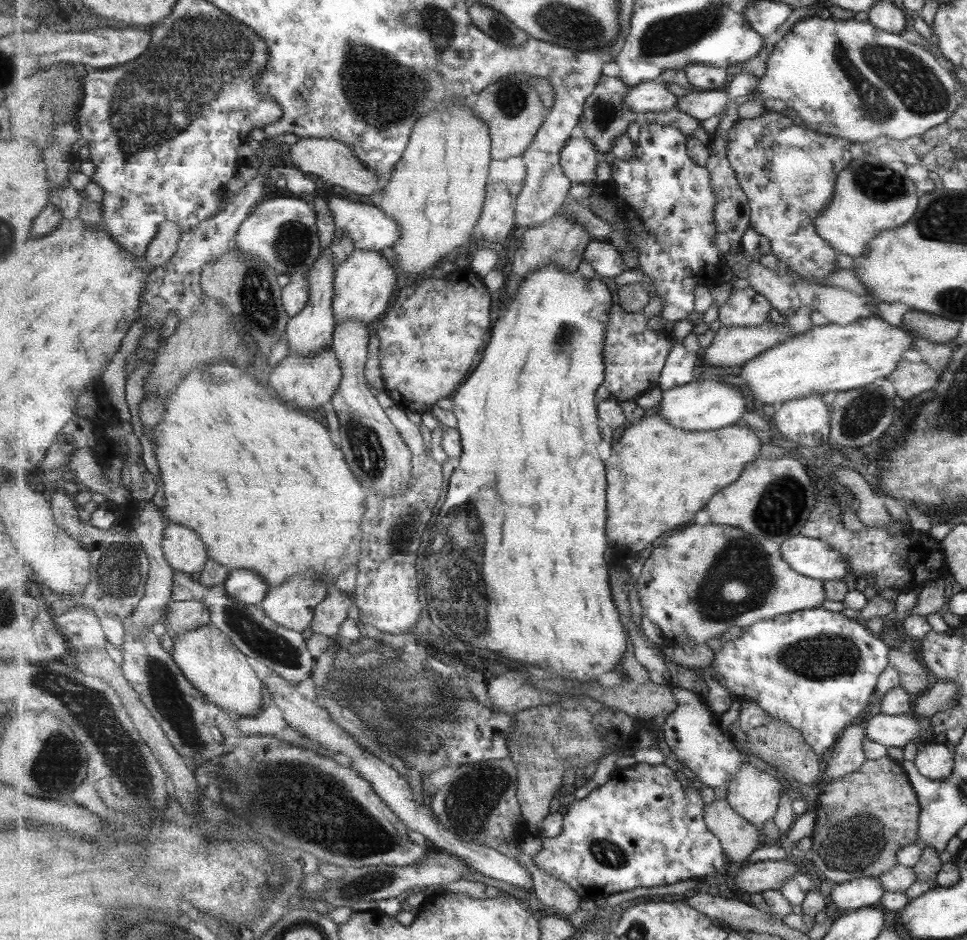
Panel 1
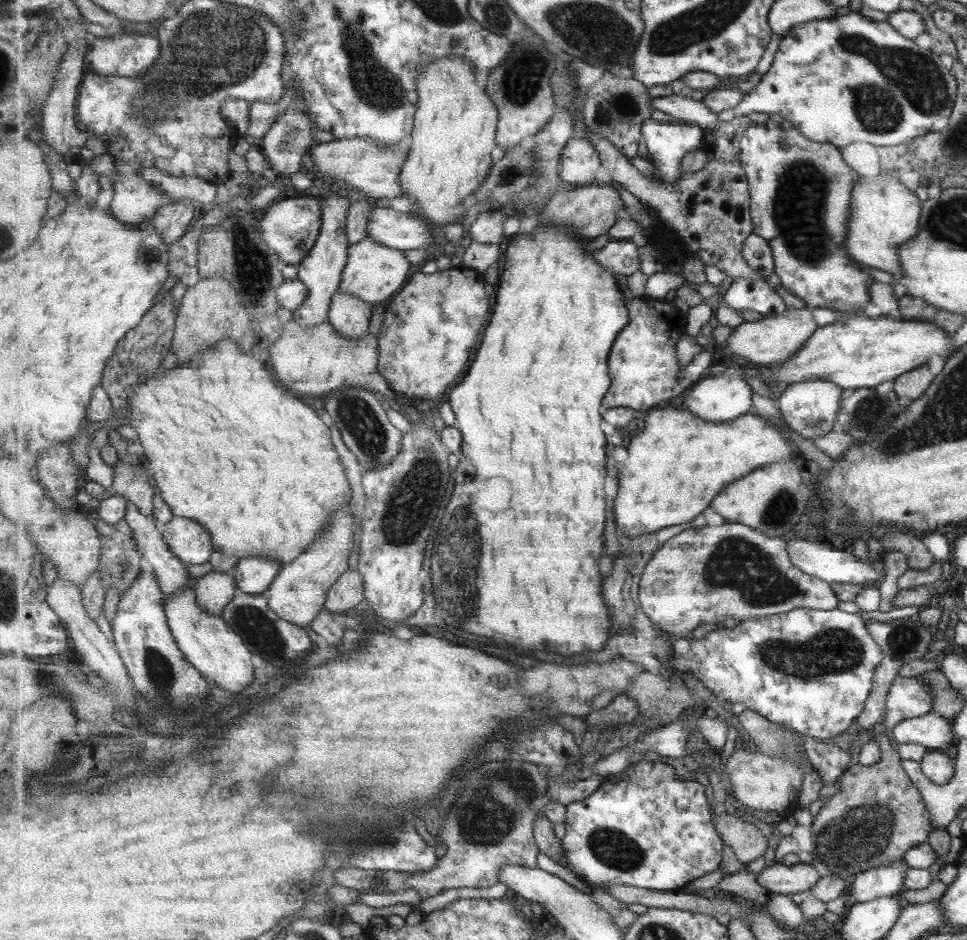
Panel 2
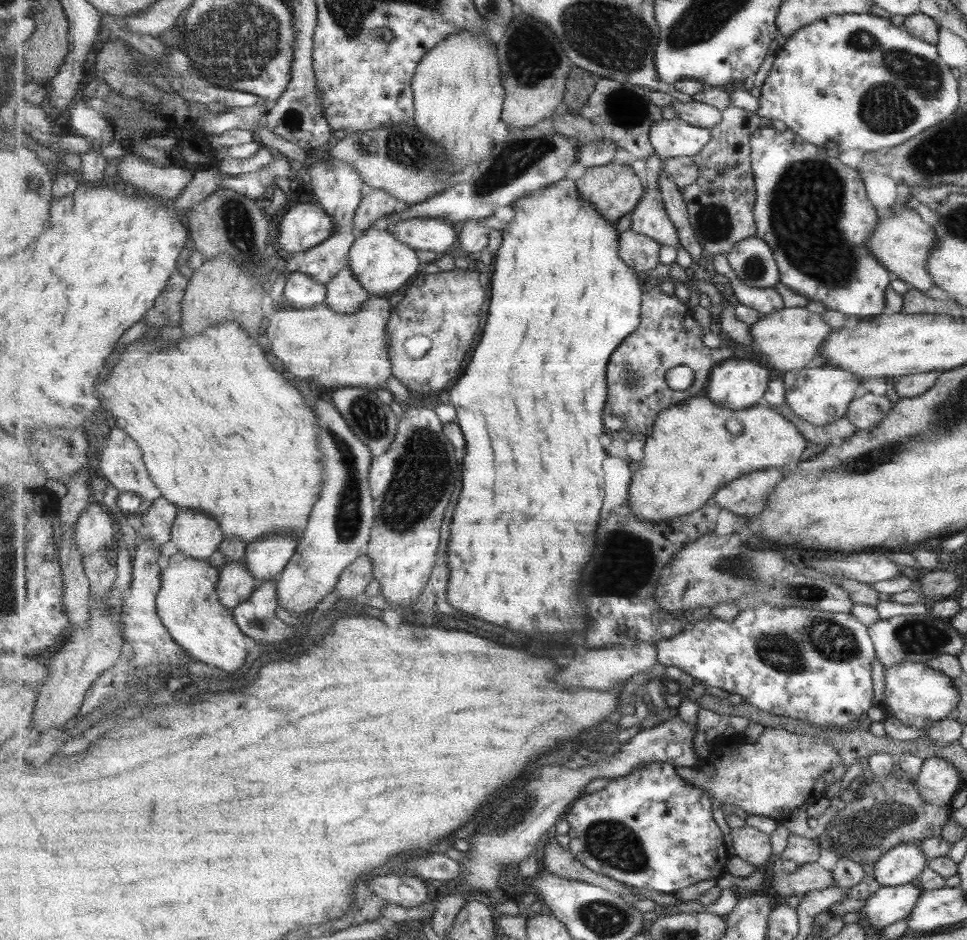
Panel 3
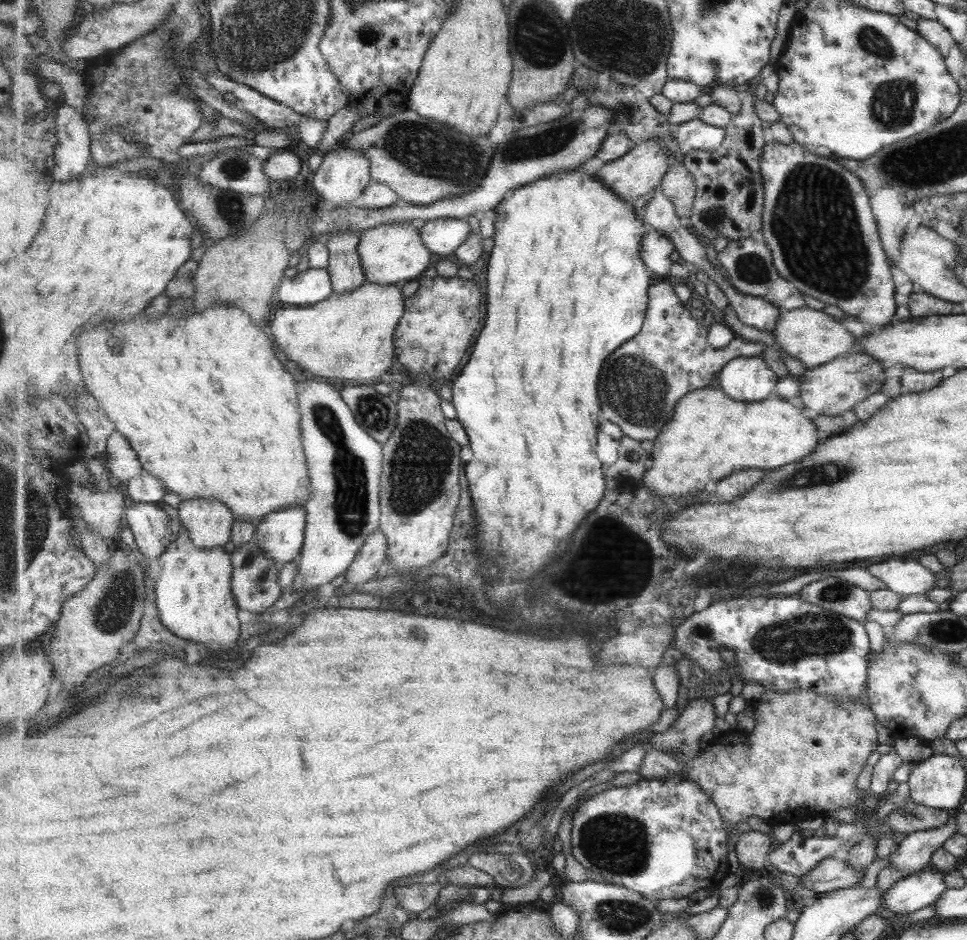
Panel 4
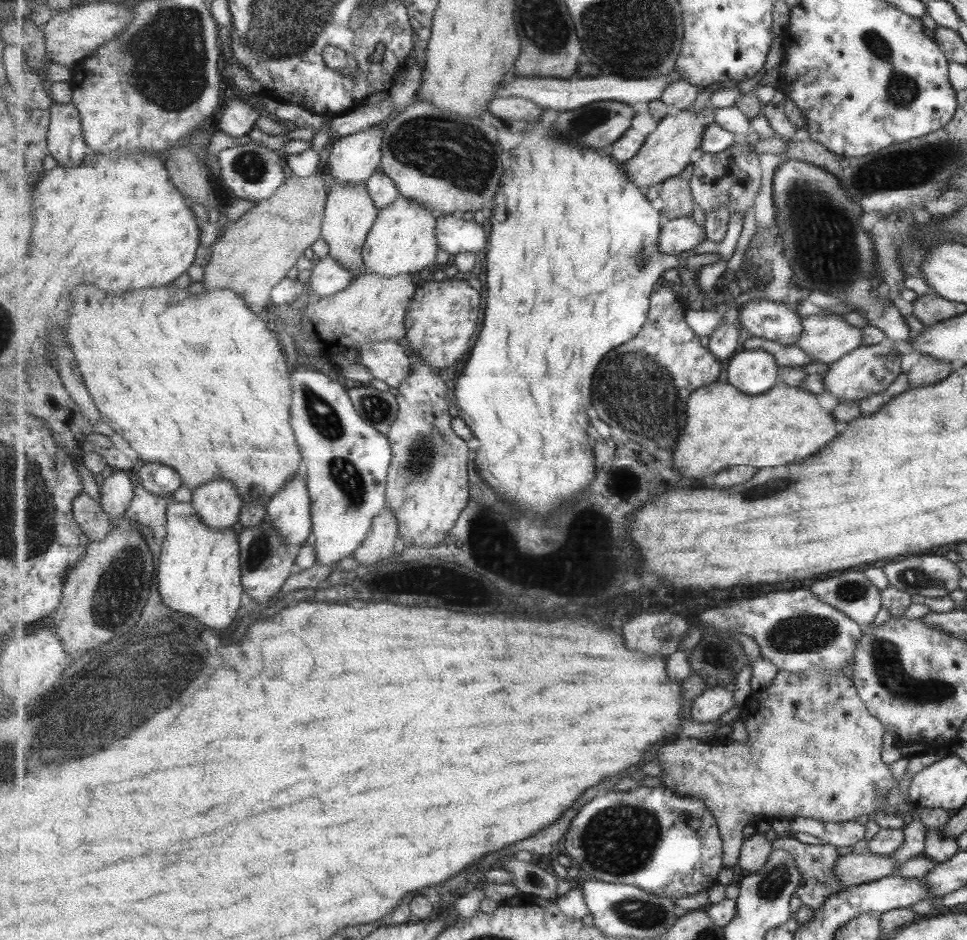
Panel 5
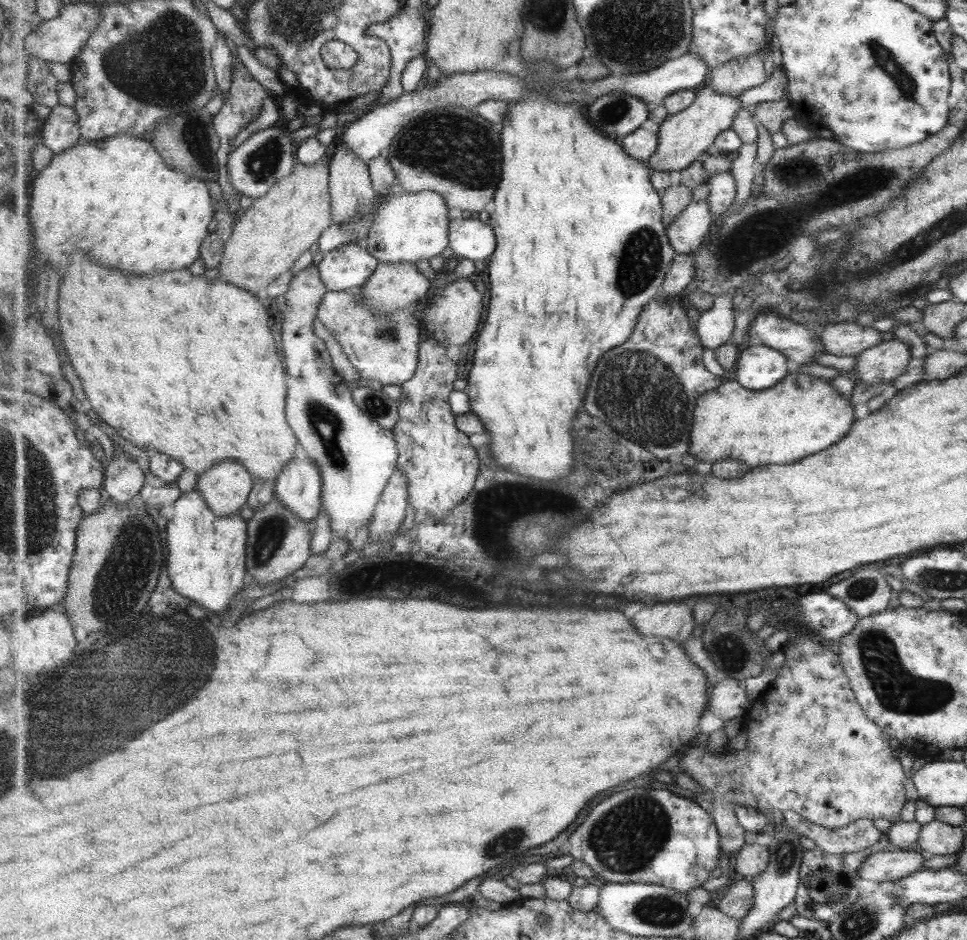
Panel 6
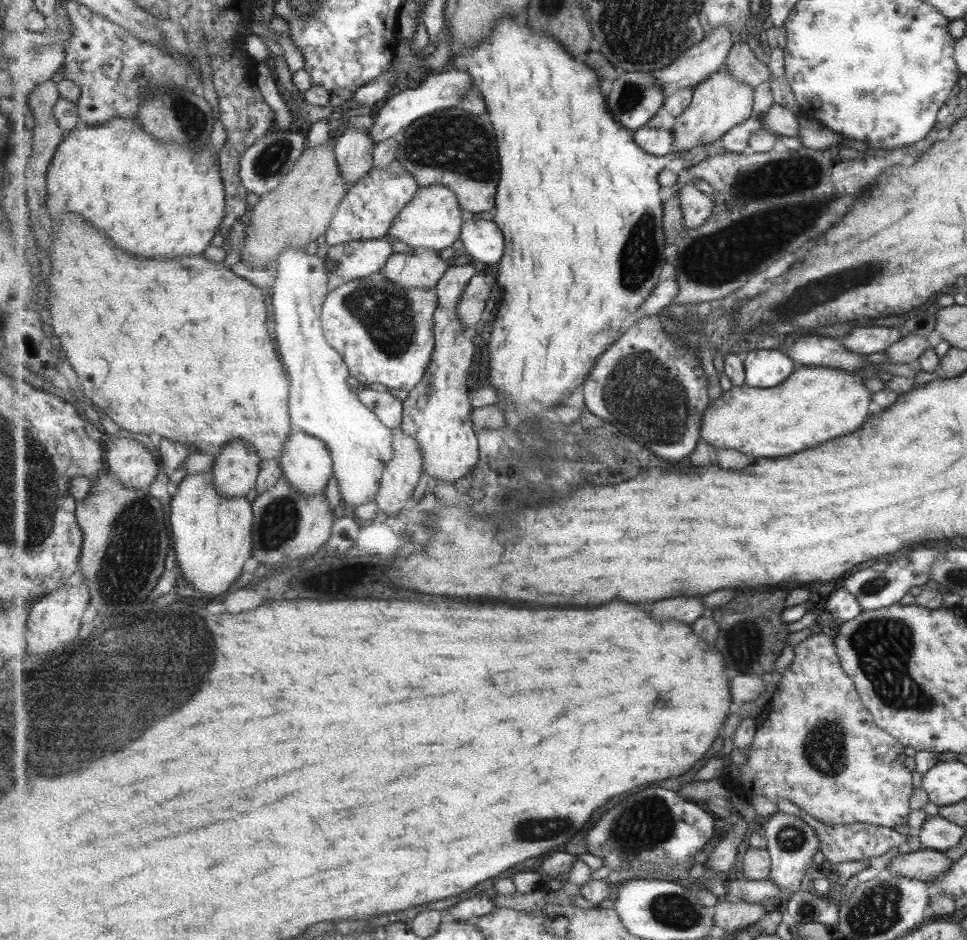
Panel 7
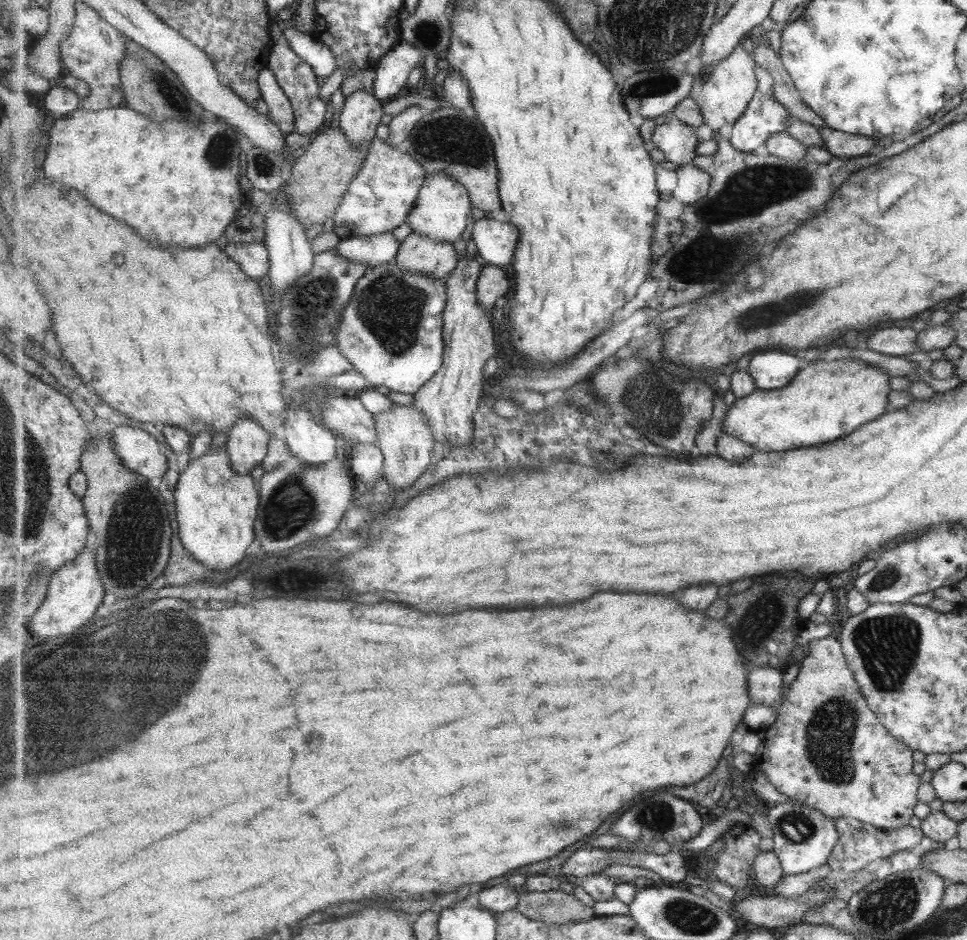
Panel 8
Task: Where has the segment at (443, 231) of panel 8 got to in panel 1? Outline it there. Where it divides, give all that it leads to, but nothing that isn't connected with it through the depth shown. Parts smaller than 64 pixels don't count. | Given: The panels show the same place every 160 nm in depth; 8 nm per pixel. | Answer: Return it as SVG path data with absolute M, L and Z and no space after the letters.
M355 249L348 259L336 268L334 287L334 315L337 325L348 320L359 322L377 322L381 314L387 312L389 302L395 292L397 282L394 262L388 262L377 250Z

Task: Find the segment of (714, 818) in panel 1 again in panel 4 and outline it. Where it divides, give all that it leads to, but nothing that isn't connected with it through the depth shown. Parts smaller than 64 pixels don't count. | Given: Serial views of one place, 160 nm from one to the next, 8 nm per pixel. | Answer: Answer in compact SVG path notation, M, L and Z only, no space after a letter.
M755 830L742 833L735 846L739 863L746 868L761 870L767 862L767 855L770 856L775 848L773 842L774 839L767 833Z

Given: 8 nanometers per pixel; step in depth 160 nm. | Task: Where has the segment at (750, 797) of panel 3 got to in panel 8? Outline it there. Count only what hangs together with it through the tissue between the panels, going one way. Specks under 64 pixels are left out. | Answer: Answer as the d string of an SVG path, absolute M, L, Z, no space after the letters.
M835 635L825 636L814 640L808 646L807 656L801 661L799 673L793 683L789 686L790 690L786 695L786 699L777 709L775 722L767 729L761 731L762 745L759 750L753 755L755 768L760 769L767 776L769 782L777 787L779 792L785 796L801 801L809 807L814 807L815 810L820 810L823 815L828 818L836 819L839 817L849 817L865 824L889 830L896 829L907 825L911 818L911 808L915 806L915 792L919 786L919 778L915 774L911 774L911 749L900 743L889 731L882 725L877 718L873 716L873 712L869 712L867 702L863 702L860 689L857 690L857 684L853 682L853 675L846 667L846 661L841 654L839 642L835 640Z

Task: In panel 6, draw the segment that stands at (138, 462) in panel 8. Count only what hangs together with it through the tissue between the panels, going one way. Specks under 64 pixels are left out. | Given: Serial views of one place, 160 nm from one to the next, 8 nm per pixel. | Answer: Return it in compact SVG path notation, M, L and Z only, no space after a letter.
M116 451L110 464L105 465L106 480L102 488L106 497L117 501L118 503L132 502L137 498L141 489L146 483L146 474L143 473L142 467L137 463L134 456L127 455L124 452Z

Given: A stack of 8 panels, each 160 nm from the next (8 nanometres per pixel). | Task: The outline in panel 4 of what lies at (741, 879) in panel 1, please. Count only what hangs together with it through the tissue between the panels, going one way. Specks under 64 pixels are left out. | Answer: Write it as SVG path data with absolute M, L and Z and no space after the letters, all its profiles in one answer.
M824 858L807 874L803 876L803 887L817 896L823 893L839 891L855 887L863 878L863 871L853 871L847 862Z

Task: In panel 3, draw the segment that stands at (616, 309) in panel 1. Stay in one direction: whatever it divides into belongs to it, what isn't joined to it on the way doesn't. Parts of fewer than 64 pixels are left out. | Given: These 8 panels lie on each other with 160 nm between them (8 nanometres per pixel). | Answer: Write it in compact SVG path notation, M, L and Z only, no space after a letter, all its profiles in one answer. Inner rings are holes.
M657 283L650 291L643 293L642 302L642 324L631 333L622 345L614 352L610 358L610 365L608 366L608 384L609 384L609 398L606 406L605 416L621 416L625 421L625 433L642 433L648 436L655 428L655 422L658 420L659 414L663 410L677 406L679 403L694 398L703 393L703 386L709 383L709 376L711 370L724 362L727 358L733 356L733 349L731 347L708 347L705 342L705 334L703 328L693 315L693 309L689 305L683 304L675 295L665 294ZM687 365L695 372L696 377L693 386L689 390L680 392L671 390L667 385L667 372L676 366Z

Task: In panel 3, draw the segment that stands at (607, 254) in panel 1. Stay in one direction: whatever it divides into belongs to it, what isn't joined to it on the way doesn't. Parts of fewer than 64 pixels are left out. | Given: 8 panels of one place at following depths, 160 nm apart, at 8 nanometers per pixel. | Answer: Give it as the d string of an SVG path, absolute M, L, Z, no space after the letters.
M628 229L620 234L619 254L621 260L637 273L657 273L661 267L659 245L652 238Z

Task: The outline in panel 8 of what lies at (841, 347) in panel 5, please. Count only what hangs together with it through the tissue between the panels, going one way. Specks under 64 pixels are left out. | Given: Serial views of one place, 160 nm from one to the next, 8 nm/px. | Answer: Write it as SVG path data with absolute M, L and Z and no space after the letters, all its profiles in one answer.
M890 327L876 330L866 338L867 349L891 356L918 351L917 332L911 327Z

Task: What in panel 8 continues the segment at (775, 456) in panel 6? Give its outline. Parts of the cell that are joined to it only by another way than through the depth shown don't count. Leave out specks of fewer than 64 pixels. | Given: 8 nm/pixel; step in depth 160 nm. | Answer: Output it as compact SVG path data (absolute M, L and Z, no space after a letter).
M845 359L815 361L805 364L789 386L779 390L757 389L745 398L736 398L724 420L724 433L734 435L750 443L760 452L786 452L834 442L849 436L859 426L887 412L891 392L890 376L870 363Z

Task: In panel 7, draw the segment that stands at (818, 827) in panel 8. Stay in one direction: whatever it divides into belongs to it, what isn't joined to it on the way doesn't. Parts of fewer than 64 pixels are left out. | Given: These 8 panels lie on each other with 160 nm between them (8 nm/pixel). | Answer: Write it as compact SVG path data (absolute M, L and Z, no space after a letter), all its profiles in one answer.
M779 811L769 817L769 821L764 826L764 832L768 841L766 849L772 856L770 880L781 889L781 894L776 900L780 901L780 905L787 904L802 888L809 868L814 865L813 856L819 852L821 839L818 837L817 830L803 819Z

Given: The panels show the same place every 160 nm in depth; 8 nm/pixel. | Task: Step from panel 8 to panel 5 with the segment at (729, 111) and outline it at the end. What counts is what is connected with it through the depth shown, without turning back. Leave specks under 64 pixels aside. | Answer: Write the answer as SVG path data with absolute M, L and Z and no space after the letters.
M708 106L702 112L692 109L682 110L679 114L668 114L658 127L647 137L646 144L634 159L625 164L626 175L639 189L666 182L668 178L678 177L690 163L690 156L702 145L703 131L714 120L714 106Z

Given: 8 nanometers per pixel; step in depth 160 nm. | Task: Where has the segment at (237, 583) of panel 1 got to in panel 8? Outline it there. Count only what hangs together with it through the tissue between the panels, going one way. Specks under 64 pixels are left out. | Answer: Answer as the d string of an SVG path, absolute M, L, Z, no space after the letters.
M295 407L285 414L285 440L292 456L317 466L335 460L340 440L331 430L303 407Z

